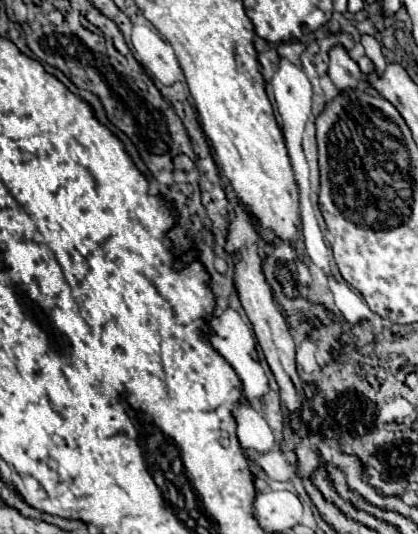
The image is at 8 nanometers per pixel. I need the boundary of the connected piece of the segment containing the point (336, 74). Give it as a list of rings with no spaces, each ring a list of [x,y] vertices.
[[[334,47],[330,51],[328,75],[330,75],[330,79],[338,91],[358,89],[358,85],[362,81],[362,73],[360,73],[356,61],[352,61],[350,55],[342,47]]]

